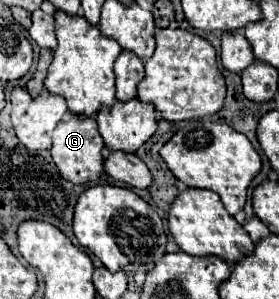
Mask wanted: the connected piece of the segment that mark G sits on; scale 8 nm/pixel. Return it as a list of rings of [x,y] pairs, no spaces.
[[[72,114],[72,116],[66,116],[62,122],[58,122],[50,152],[60,174],[64,174],[64,178],[76,184],[86,184],[86,182],[96,182],[98,176],[102,174],[102,162],[104,162],[102,148],[104,148],[104,140],[100,138],[94,116]]]

